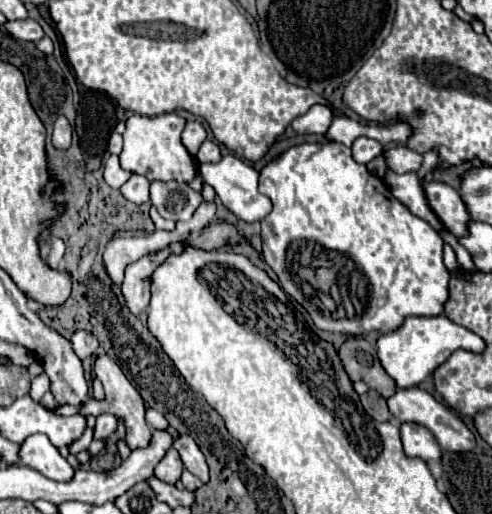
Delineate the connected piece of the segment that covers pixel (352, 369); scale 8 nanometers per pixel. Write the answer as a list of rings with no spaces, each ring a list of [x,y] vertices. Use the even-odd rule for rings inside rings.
[[[363,336],[345,342],[339,350],[339,356],[353,382],[363,380],[369,388],[377,390],[383,398],[389,398],[397,392],[395,380],[383,370],[381,362],[377,360],[375,346],[369,344]]]

